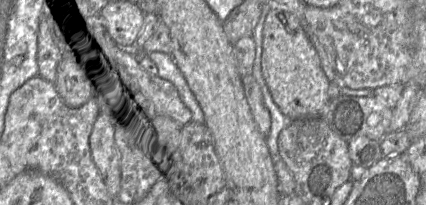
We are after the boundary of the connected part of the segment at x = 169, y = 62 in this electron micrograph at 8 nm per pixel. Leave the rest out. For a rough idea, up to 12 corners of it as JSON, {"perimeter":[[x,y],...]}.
{"perimeter":[[171,55],[149,58],[158,77],[176,88],[192,121],[205,123],[202,109]]}

